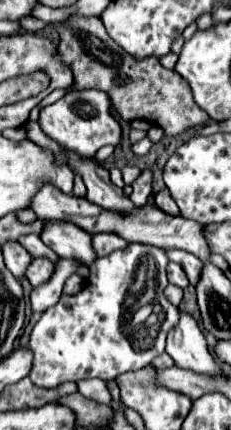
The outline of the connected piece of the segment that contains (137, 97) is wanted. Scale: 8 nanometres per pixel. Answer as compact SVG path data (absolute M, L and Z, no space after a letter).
M73 16L61 28L61 44L57 46L59 58L67 62L73 70L75 90L97 88L109 94L115 110L127 122L131 120L149 120L163 128L165 136L177 136L193 126L207 124L209 116L203 112L193 96L187 82L175 72L161 66L157 58L131 58L121 46L109 38L101 18L97 16Z

